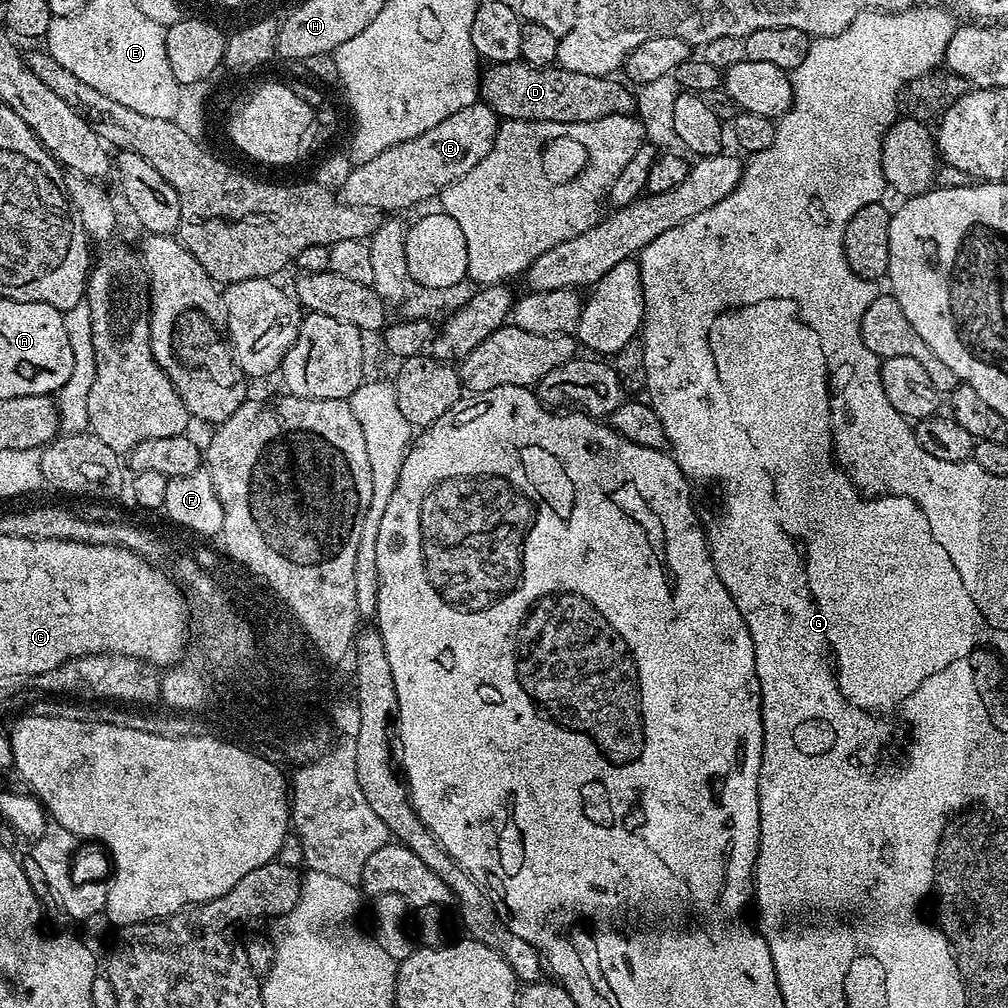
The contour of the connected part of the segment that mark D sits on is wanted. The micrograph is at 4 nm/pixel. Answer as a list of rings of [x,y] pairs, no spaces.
[[[519,59],[505,64],[489,63],[480,77],[479,99],[489,104],[496,115],[504,120],[577,124],[594,122],[607,116],[635,113],[637,100],[633,89],[627,83],[624,84],[619,84],[612,76],[574,74],[574,70],[566,70],[559,66],[535,68]]]

